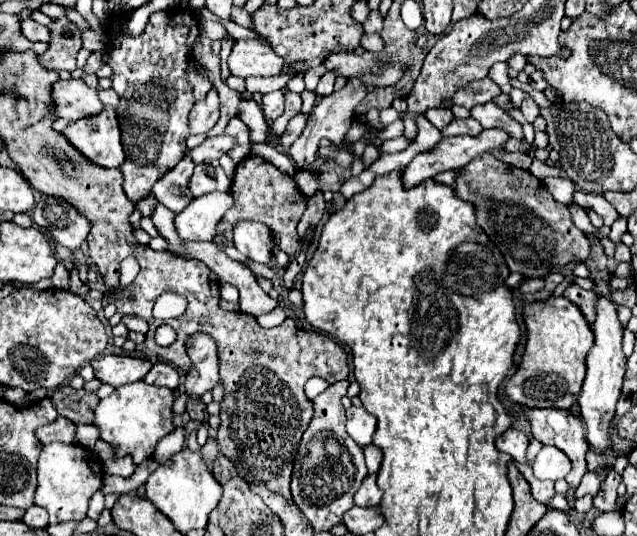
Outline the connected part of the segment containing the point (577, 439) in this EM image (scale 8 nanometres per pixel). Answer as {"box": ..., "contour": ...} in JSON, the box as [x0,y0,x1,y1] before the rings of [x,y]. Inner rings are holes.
{"box":[526,408,588,510],"contour":[[[532,408],[526,410],[526,418],[530,420],[530,428],[532,428],[532,436],[542,442],[542,444],[552,444],[556,448],[560,448],[572,462],[572,472],[564,478],[568,482],[568,492],[566,492],[566,500],[570,504],[570,510],[574,510],[574,492],[582,480],[582,476],[586,474],[586,450],[588,444],[584,440],[584,428],[578,416],[574,416],[570,410],[558,410],[558,408]]]}

